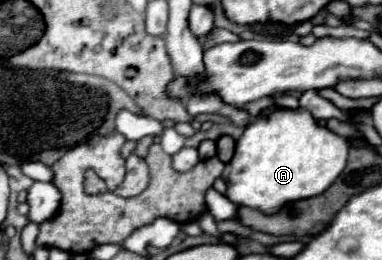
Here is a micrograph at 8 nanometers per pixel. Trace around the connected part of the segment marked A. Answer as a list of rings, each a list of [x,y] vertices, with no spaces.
[[[267,109],[259,121],[245,127],[233,159],[225,165],[225,197],[237,207],[277,213],[283,205],[315,197],[333,185],[345,169],[347,153],[347,141],[319,127],[307,109]]]

